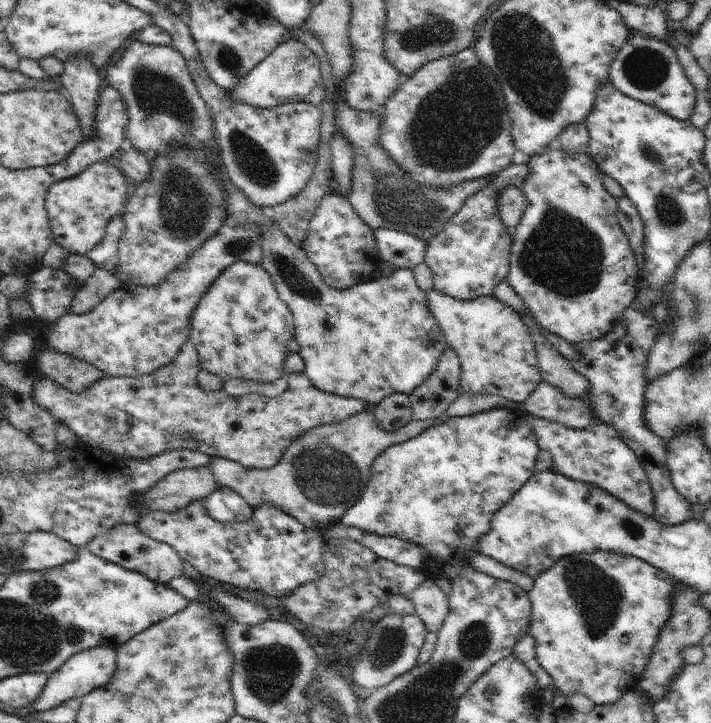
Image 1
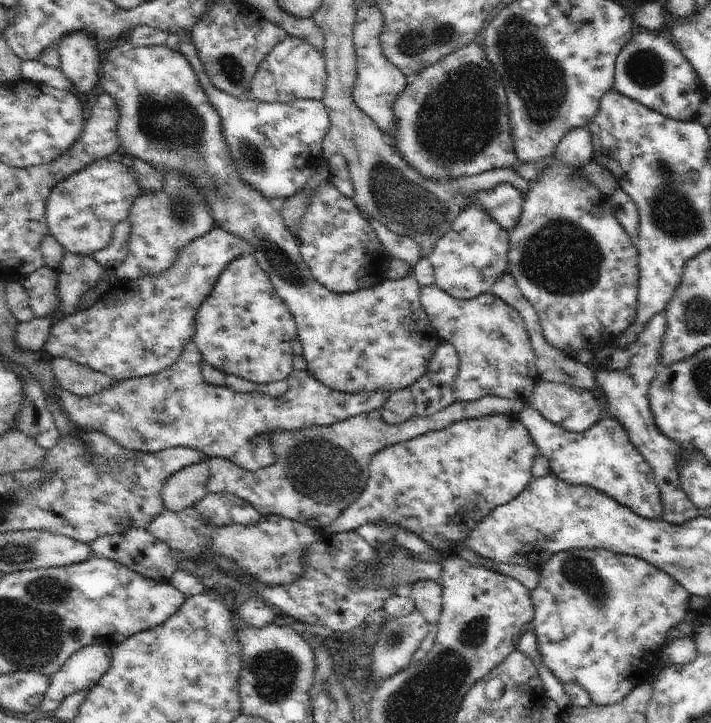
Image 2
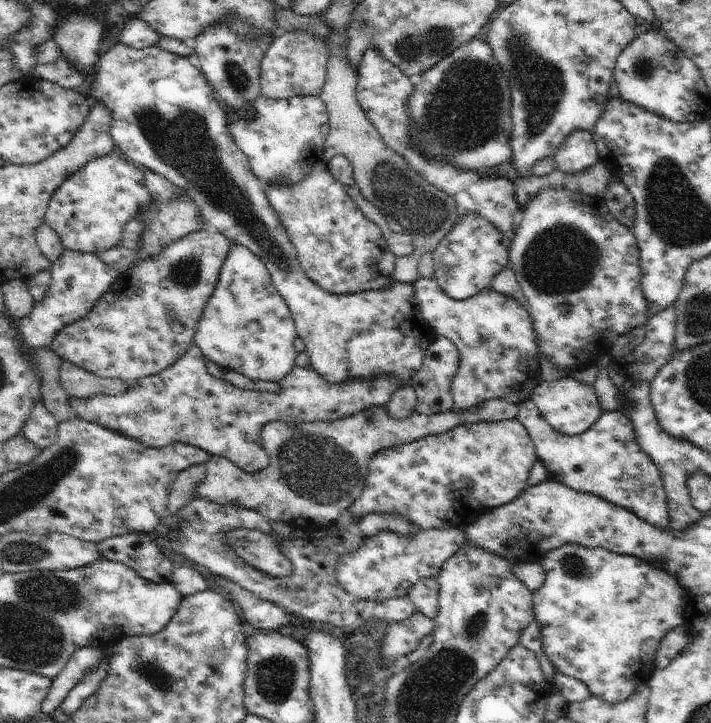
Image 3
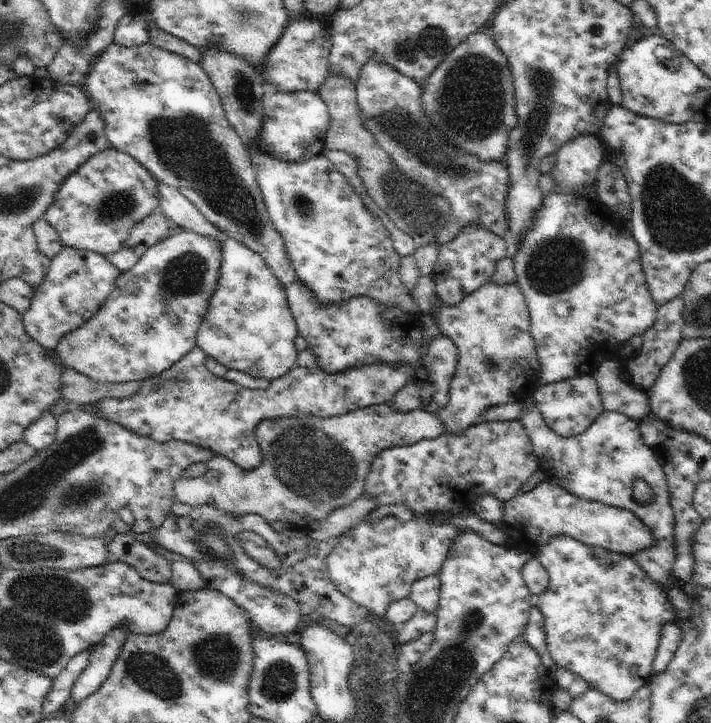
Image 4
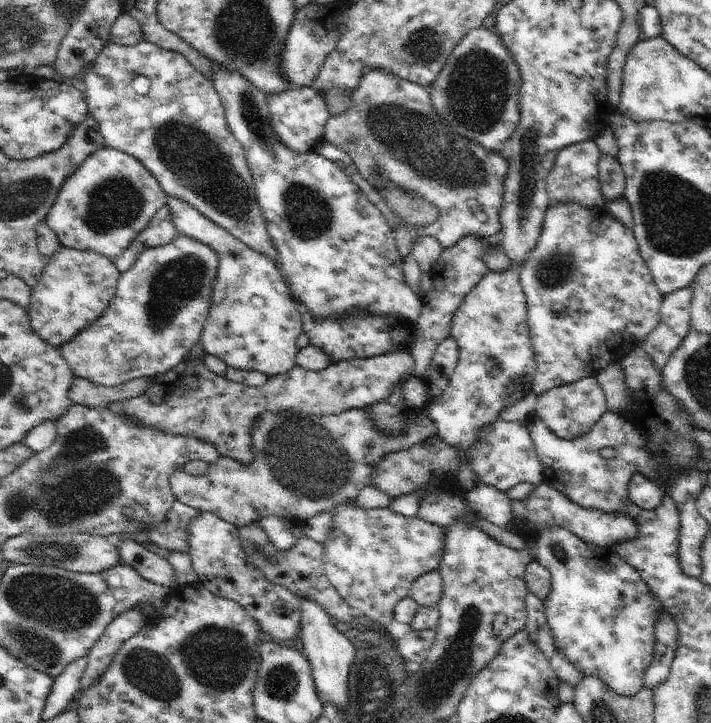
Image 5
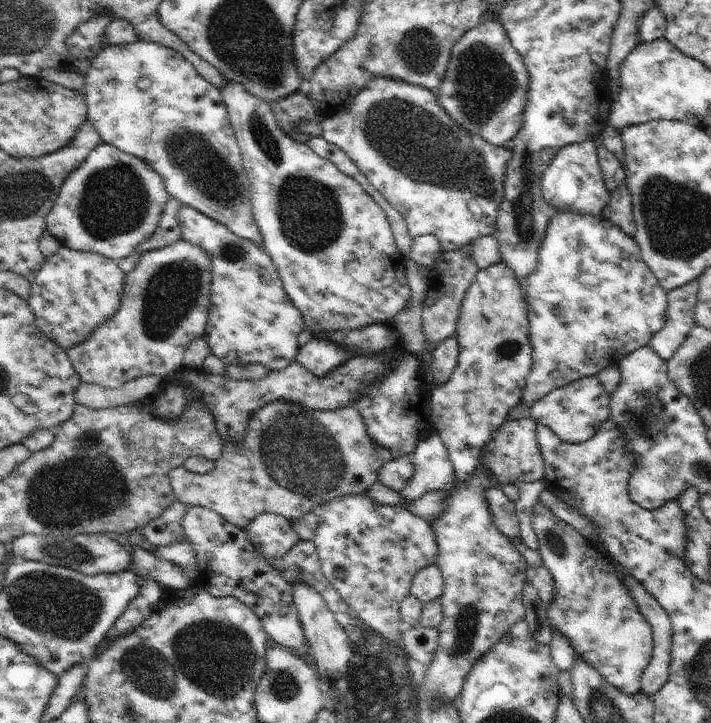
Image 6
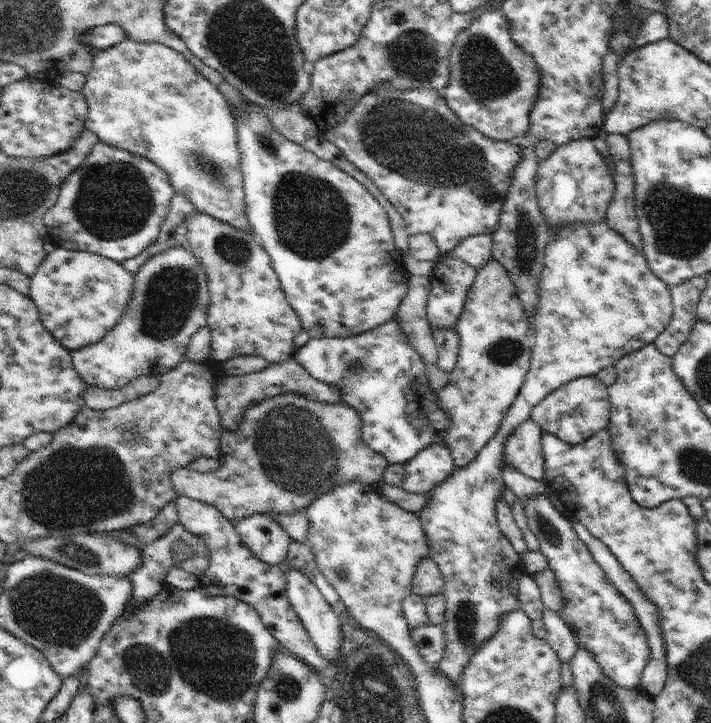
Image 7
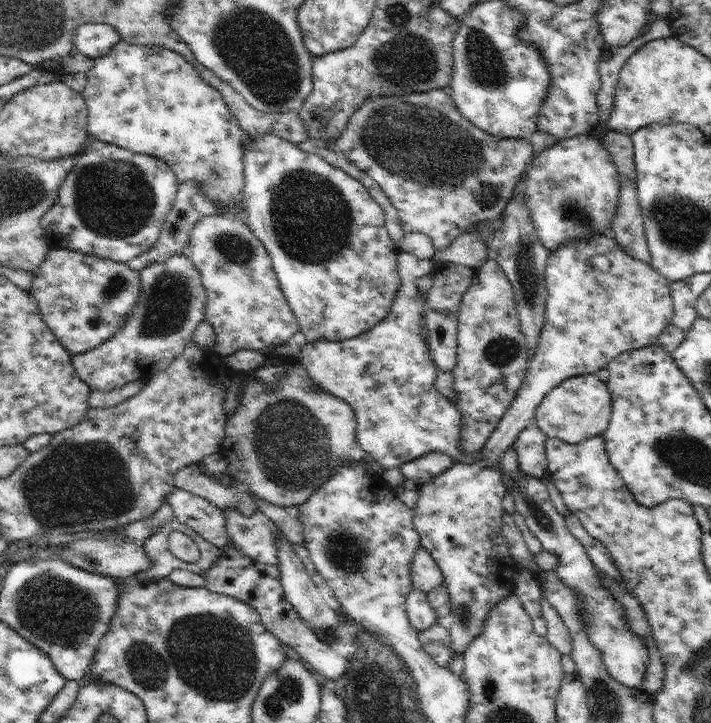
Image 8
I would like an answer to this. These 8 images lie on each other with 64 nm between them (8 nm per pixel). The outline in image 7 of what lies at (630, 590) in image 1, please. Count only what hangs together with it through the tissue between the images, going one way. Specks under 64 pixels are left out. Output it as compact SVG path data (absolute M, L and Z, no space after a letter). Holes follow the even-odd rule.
M547 494L532 497L525 504L525 513L529 529L539 540L539 551L548 560L547 568L555 572L565 604L557 613L573 633L575 643L580 649L591 652L604 674L619 687L638 689L651 648L632 603L606 576L574 532L572 522L556 510Z

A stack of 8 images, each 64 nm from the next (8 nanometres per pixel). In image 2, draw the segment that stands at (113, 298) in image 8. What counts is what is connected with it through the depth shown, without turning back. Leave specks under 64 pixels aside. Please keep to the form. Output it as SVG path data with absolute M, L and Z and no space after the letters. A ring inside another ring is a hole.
M66 252L57 270L57 291L61 300L61 308L57 309L56 317L36 317L27 323L19 323L16 340L23 350L41 352L47 341L49 332L56 320L63 319L64 315L71 315L79 307L81 298L88 292L94 291L95 286L107 277L108 271L100 266L90 255Z

